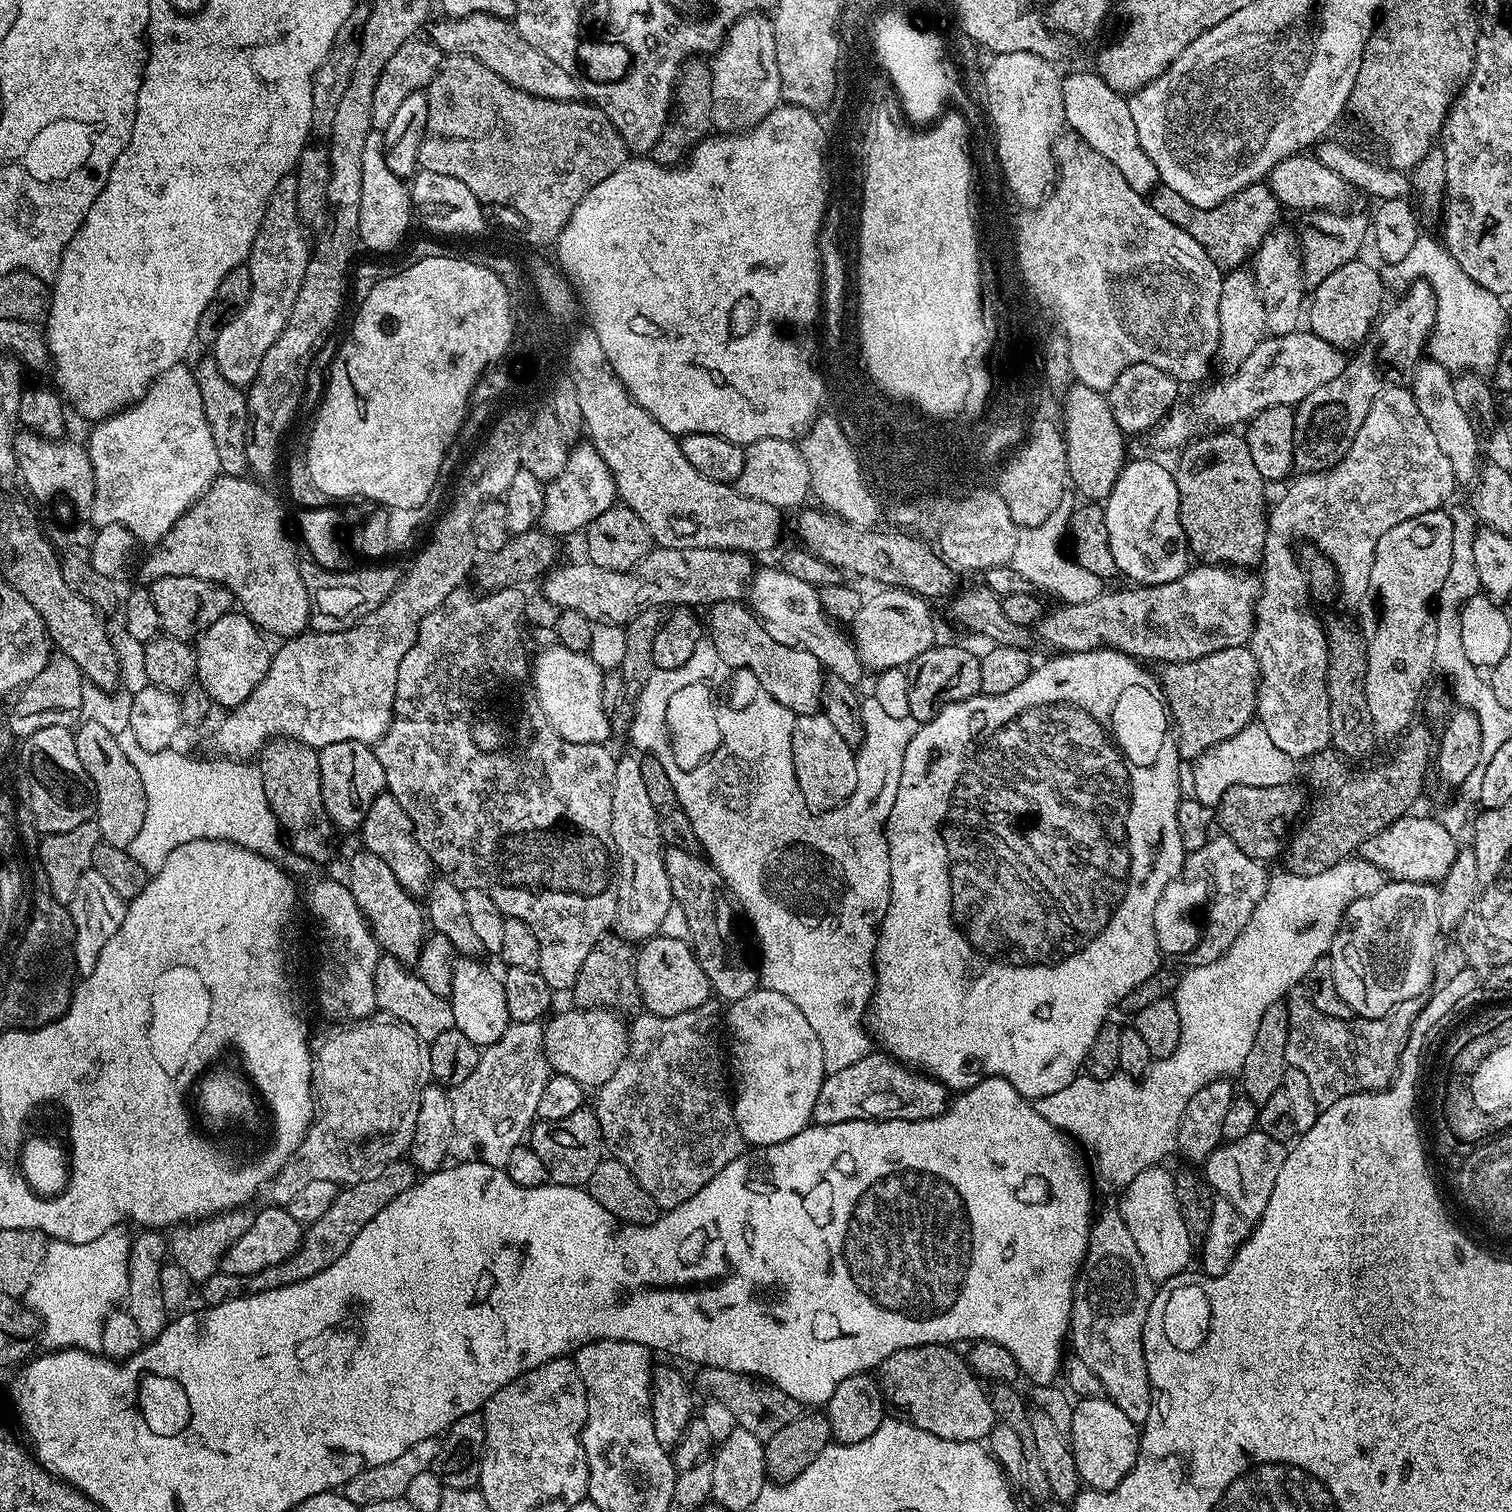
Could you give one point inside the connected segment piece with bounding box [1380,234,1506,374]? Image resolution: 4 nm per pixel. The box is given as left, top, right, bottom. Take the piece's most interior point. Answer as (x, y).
(1468, 335)

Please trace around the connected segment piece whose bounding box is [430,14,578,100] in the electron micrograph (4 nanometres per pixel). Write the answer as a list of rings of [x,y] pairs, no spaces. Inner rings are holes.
[[[470,14],[466,18],[458,18],[457,20],[440,18],[440,21],[432,28],[430,40],[431,43],[438,45],[441,52],[445,54],[469,56],[482,62],[482,66],[486,66],[486,70],[494,70],[494,74],[498,74],[498,78],[510,82],[510,86],[514,86],[526,94],[547,100],[577,99],[578,85],[575,78],[566,74],[566,70],[562,70],[562,66],[558,66],[558,62],[550,62],[550,58],[546,58],[546,54],[542,54],[542,50],[530,46],[530,42],[526,42],[526,38],[522,38],[515,23],[490,14]]]

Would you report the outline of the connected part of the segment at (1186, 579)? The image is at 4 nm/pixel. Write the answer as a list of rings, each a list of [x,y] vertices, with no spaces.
[[[1203,562],[1197,565],[1197,568],[1196,565],[1189,567],[1188,572],[1174,582],[1128,586],[1132,588],[1120,588],[1117,592],[1104,590],[1090,602],[1061,603],[1053,612],[1052,609],[1045,611],[1044,617],[1035,625],[1035,635],[1062,654],[1089,652],[1091,648],[1117,648],[1141,662],[1160,660],[1161,665],[1206,658],[1206,654],[1214,654],[1214,650],[1245,647],[1251,641],[1256,625],[1256,599],[1260,596],[1261,577],[1255,571],[1237,570],[1231,566]]]

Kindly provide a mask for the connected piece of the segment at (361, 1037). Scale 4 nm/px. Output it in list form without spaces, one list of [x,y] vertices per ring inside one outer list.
[[[391,1018],[357,1020],[340,1026],[336,1033],[315,1053],[312,1070],[316,1121],[304,1133],[300,1148],[292,1155],[281,1172],[277,1172],[272,1192],[277,1201],[287,1202],[310,1182],[334,1182],[338,1186],[357,1184],[377,1175],[383,1168],[407,1153],[418,1122],[420,1096],[432,1080],[429,1041],[424,1040],[410,1026]]]

